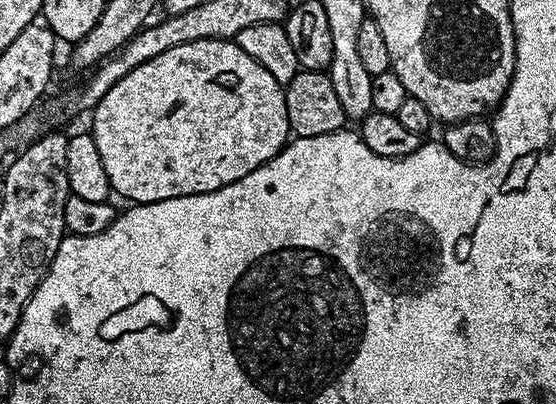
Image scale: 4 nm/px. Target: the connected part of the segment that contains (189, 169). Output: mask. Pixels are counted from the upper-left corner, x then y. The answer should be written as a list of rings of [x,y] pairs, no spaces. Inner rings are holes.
[[[202,40],[201,42],[185,42],[181,46],[173,46],[173,50],[165,50],[165,54],[157,54],[149,62],[134,68],[121,82],[117,82],[111,87],[109,92],[101,98],[99,105],[90,113],[91,127],[89,133],[95,139],[97,153],[101,156],[101,162],[104,163],[105,174],[108,175],[108,181],[111,184],[112,193],[121,195],[127,199],[127,202],[137,204],[148,204],[149,202],[161,202],[169,198],[178,196],[192,196],[193,194],[205,194],[217,190],[221,186],[229,186],[245,174],[257,170],[263,164],[268,164],[278,152],[288,143],[292,135],[289,126],[289,118],[285,110],[285,88],[265,70],[245,50],[238,48],[230,40]]]

